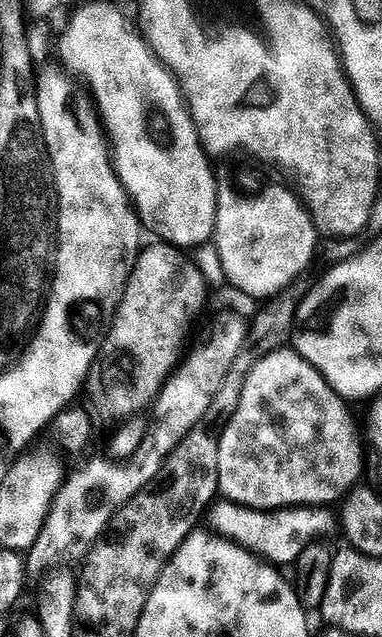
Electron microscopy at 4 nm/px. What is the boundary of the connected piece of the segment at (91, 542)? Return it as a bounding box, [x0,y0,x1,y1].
[26,448,161,573]

